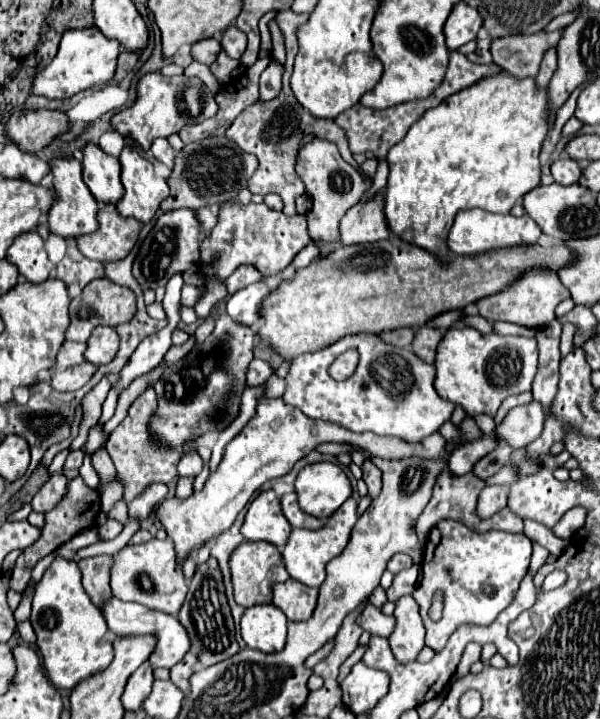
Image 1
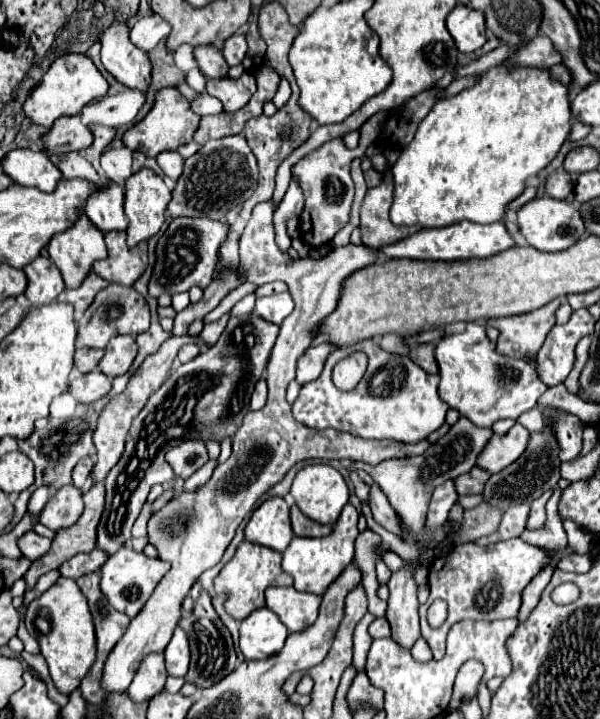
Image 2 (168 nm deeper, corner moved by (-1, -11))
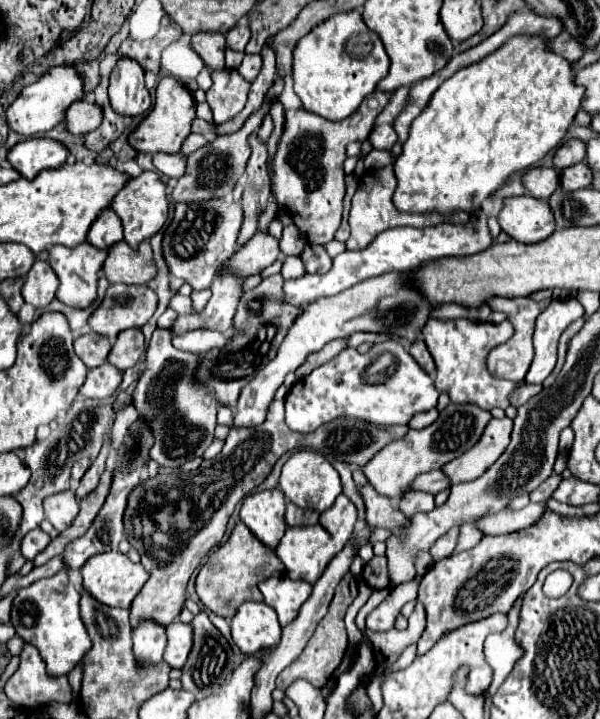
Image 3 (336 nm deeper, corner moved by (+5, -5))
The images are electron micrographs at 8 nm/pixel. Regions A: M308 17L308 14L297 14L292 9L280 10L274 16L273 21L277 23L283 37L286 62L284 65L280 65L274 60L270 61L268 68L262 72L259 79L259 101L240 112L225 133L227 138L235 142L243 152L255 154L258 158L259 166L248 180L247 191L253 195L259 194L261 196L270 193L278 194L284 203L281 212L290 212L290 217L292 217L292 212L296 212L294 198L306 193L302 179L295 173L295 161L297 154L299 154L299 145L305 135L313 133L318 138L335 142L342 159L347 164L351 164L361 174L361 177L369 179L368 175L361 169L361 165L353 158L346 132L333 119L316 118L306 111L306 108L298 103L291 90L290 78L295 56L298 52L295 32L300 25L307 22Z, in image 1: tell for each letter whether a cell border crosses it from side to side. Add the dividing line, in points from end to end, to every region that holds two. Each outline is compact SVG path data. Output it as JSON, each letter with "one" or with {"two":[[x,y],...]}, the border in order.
{"A":{"two":[[283,65],[280,91],[271,99],[259,101]]}}

